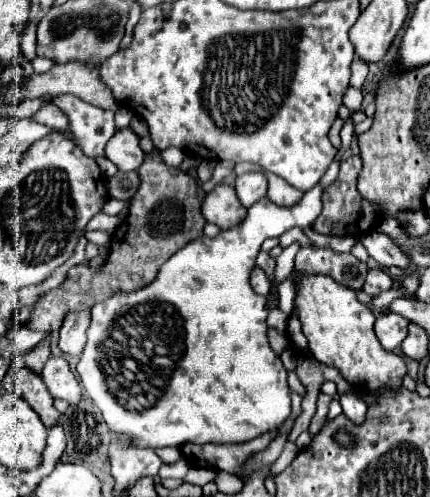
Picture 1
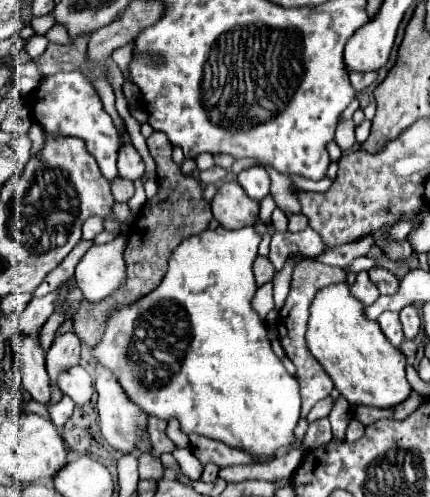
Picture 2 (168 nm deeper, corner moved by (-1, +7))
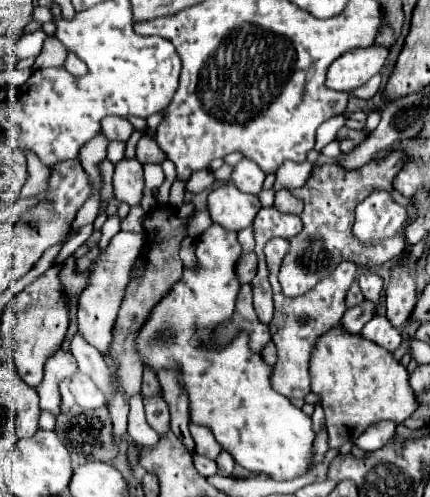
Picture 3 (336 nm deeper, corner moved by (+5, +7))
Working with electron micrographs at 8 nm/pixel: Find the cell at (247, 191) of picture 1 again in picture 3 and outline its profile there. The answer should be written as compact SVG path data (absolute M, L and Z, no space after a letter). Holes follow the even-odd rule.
M242 159L232 173L232 183L244 191L244 193L260 193L262 191L262 183L264 183L266 173L262 173L262 169L250 161L250 159Z

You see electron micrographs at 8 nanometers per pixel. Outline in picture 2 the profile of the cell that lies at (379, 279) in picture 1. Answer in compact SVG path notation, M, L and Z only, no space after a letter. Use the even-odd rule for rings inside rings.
M372 267L372 269L368 271L368 275L370 275L372 283L378 287L378 291L380 291L382 295L392 295L392 293L396 293L396 289L398 289L398 277L396 277L394 273L390 273L388 269Z

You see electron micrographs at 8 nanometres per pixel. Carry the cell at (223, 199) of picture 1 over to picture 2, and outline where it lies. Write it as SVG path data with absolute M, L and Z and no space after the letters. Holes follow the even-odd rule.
M228 181L216 191L212 199L212 213L224 229L240 229L258 219L258 201L252 201L240 183Z

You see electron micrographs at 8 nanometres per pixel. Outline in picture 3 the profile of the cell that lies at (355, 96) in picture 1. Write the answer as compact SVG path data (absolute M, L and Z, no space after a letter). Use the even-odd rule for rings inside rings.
M342 115L332 117L330 121L322 123L320 129L318 129L318 133L316 133L316 147L314 147L314 149L320 153L330 141L336 139L336 133L338 133L340 127L344 127L344 117L342 117Z

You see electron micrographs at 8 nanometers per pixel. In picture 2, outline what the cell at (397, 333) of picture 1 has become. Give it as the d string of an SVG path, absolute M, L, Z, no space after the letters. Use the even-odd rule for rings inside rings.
M384 311L384 313L378 317L378 323L380 323L384 335L388 337L388 341L390 341L394 347L400 347L400 343L404 341L404 333L402 333L402 325L400 325L398 313Z

